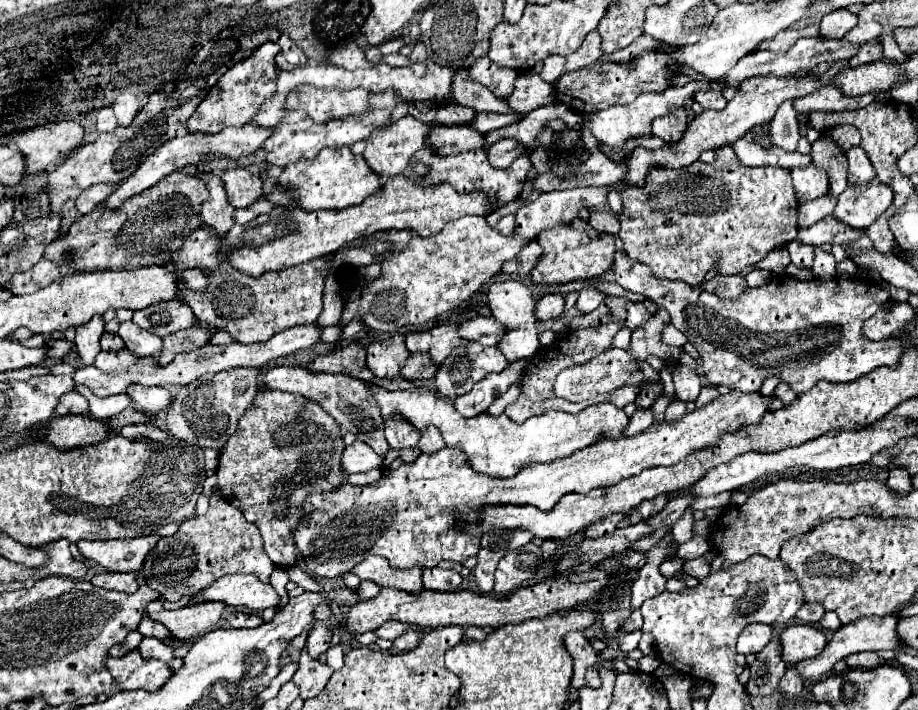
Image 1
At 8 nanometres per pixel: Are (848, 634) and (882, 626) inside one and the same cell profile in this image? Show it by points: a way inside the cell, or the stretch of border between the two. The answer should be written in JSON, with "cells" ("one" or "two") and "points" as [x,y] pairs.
{"cells":"one","points":[[867,630]]}

